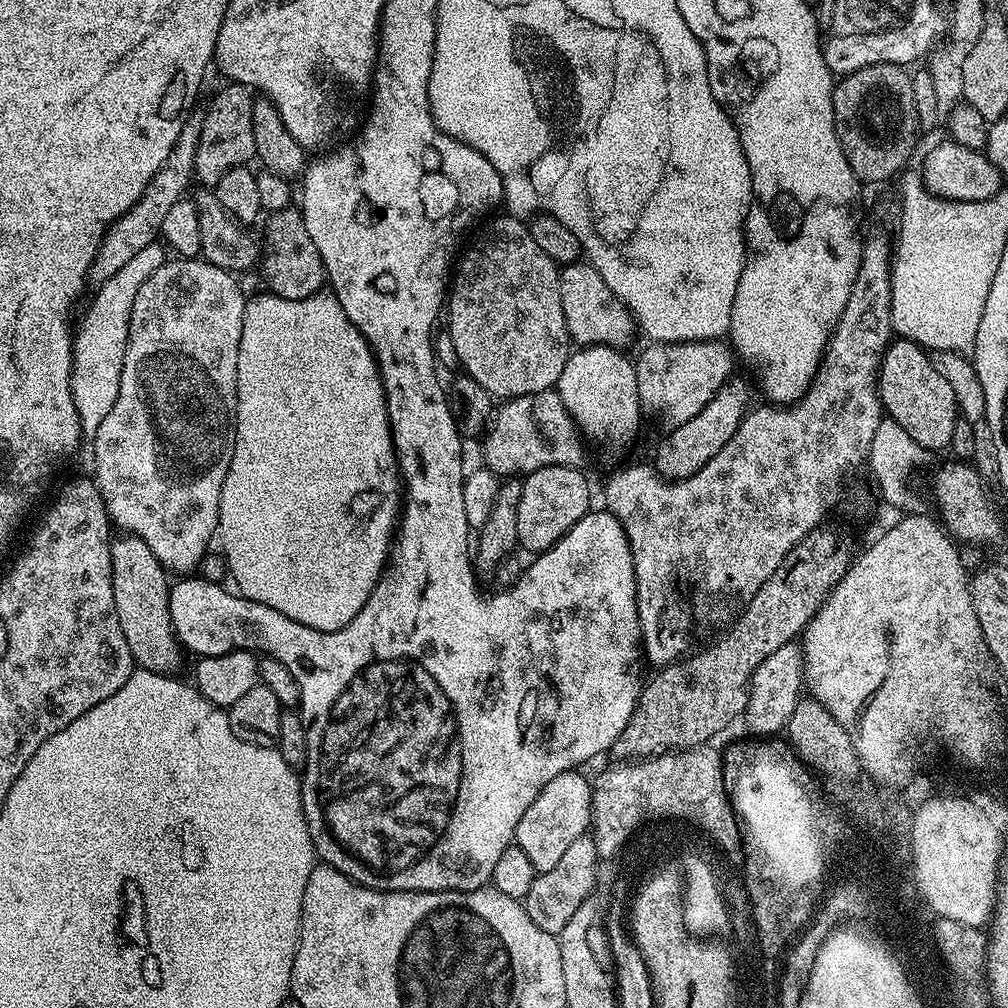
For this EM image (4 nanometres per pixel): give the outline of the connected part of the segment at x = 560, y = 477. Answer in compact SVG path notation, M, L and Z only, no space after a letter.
M546 466L523 477L522 502L518 502L518 544L521 549L539 554L554 546L590 510L588 480L579 468Z

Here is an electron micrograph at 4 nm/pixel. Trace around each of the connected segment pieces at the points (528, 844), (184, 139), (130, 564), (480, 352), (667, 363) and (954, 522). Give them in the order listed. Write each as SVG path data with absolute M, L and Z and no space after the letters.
M573 770L558 774L551 782L542 786L542 794L526 806L522 822L516 827L515 844L534 862L537 873L551 870L566 854L574 838L585 835L592 822L592 784L583 776L583 771Z
M200 108L193 109L186 126L182 128L174 147L166 162L158 170L158 174L150 180L150 185L143 191L142 198L131 208L127 214L122 215L109 225L105 231L103 242L100 244L99 252L91 264L89 279L101 284L114 276L116 272L124 267L128 261L140 252L142 248L153 244L161 235L161 226L170 210L175 208L190 184L193 183L196 171L196 156L198 142L201 140L201 132L204 126L205 111Z
M120 534L113 539L112 589L114 615L118 618L118 626L122 626L133 661L151 672L179 673L180 663L186 656L170 622L170 576L146 542L137 536Z
M503 214L476 241L472 249L461 255L458 267L450 280L450 291L446 296L446 320L448 316L448 336L452 339L452 348L460 359L460 364L467 375L474 378L486 389L489 396L493 398L511 398L513 396L525 396L535 392L546 392L555 389L558 378L562 374L562 366L566 366L570 355L570 341L566 330L566 314L562 314L562 298L560 297L560 268L558 265L534 243L534 234L531 227L521 217L511 214Z
M684 341L672 344L657 344L654 342L647 345L648 348L634 362L641 405L647 411L650 409L666 416L674 424L688 421L695 414L700 413L725 381L733 375L734 364L732 360L734 361L734 354L726 344L725 346L723 344L725 343L719 341Z
M951 462L952 464L941 463L939 467L935 469L936 477L932 480L932 492L936 495L936 508L938 513L938 519L945 529L957 541L963 542L965 540L968 546L978 546L974 544L992 544L1000 535L1004 532L1004 524L1000 521L1000 516L996 513L996 508L992 505L992 500L988 497L988 488L986 485L985 477L980 476L973 468L973 465L968 462Z

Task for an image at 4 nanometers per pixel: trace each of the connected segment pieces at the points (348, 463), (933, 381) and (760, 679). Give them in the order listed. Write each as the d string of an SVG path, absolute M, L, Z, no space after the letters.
M321 290L305 300L287 300L281 296L263 294L247 301L242 315L242 342L238 342L238 390L236 391L236 441L234 454L230 458L230 470L226 482L222 482L220 499L220 526L218 544L224 547L224 560L236 579L235 587L239 595L247 600L262 602L271 606L278 614L302 622L314 630L333 632L345 628L366 606L366 598L376 589L388 563L390 549L394 543L394 533L398 527L398 517L388 512L388 504L380 508L384 516L376 516L376 484L368 484L368 468L360 468L360 460L352 460L352 444L344 444L344 428L336 428L336 412L322 412L324 404L336 404L336 396L320 396L318 388L384 388L380 371L372 357L372 347L362 338L362 334L346 318L346 310L336 301L335 296Z
M903 338L889 343L880 363L878 391L886 416L898 422L918 446L933 450L949 447L958 417L955 391L940 372L939 363L919 344Z
M793 642L774 650L774 654L770 654L770 658L766 658L766 662L754 670L748 684L748 707L744 710L742 724L756 738L772 738L775 732L783 733L790 722L790 714L794 714L802 699L803 688L804 658L801 645Z

